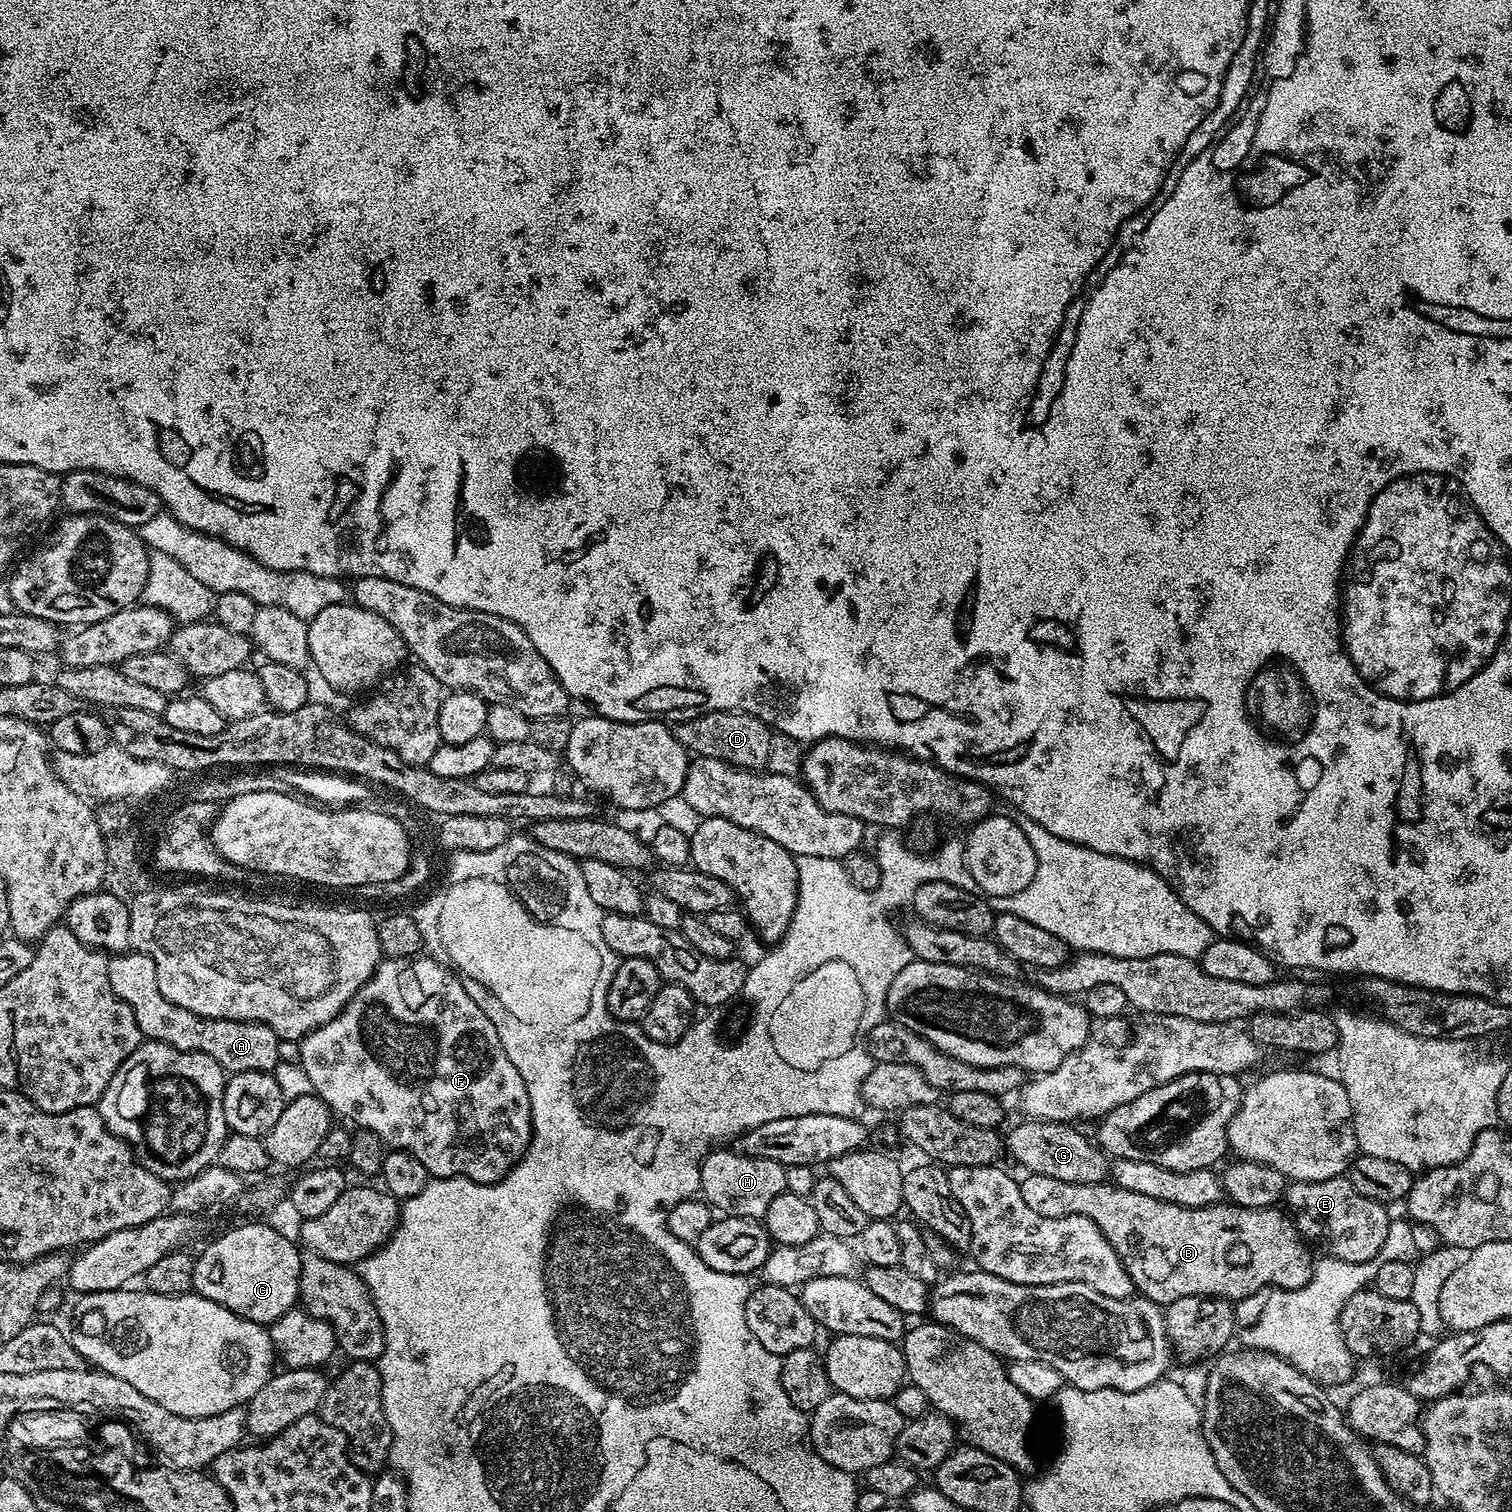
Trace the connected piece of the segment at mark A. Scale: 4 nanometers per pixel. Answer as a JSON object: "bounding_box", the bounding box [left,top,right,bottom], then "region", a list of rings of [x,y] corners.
{"bounding_box":[108,950,281,1074],"region":[[[129,950],[113,955],[108,961],[108,973],[110,974],[110,990],[114,990],[114,994],[118,994],[118,998],[122,998],[122,1002],[126,1002],[126,1006],[130,1006],[130,1010],[134,1010],[134,1018],[140,1027],[141,1037],[176,1048],[180,1052],[201,1052],[206,1054],[210,1058],[214,1058],[214,1062],[218,1062],[218,1066],[228,1074],[238,1072],[273,1073],[276,1065],[280,1063],[278,1046],[281,1039],[274,1030],[270,1030],[270,1026],[259,1024],[257,1020],[206,1018],[186,1010],[174,1002],[170,1002],[170,998],[166,998],[162,994],[162,990],[158,990],[154,958],[150,958],[146,953]]]}

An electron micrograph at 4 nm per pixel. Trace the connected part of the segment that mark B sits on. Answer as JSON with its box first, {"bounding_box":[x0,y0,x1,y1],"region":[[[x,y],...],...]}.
{"bounding_box":[1019,1172,1313,1306],"region":[[[1037,1172],[1023,1178],[1025,1180],[1021,1179],[1019,1185],[1022,1198],[1030,1210],[1046,1218],[1090,1218],[1102,1230],[1110,1246],[1114,1246],[1126,1274],[1130,1274],[1135,1291],[1142,1294],[1143,1299],[1161,1306],[1172,1304],[1183,1296],[1216,1296],[1219,1300],[1239,1302],[1255,1292],[1263,1293],[1268,1289],[1301,1288],[1312,1277],[1313,1249],[1296,1229],[1291,1215],[1285,1214],[1279,1207],[1243,1208],[1231,1202],[1221,1202],[1209,1208],[1187,1208],[1150,1198],[1150,1194],[1134,1194],[1134,1190],[1120,1188],[1111,1182],[1058,1182],[1058,1178],[1046,1178]]]}

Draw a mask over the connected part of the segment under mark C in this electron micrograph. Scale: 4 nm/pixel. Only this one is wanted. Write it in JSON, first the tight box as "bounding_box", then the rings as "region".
{"bounding_box":[194,1224,302,1325],"region":[[[240,1224],[229,1230],[225,1236],[217,1238],[204,1248],[204,1253],[196,1256],[194,1266],[195,1295],[204,1296],[210,1302],[220,1304],[226,1310],[238,1314],[256,1324],[272,1325],[282,1314],[297,1307],[300,1294],[300,1258],[302,1252],[296,1249],[282,1233],[268,1224]]]}

